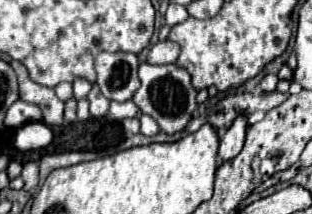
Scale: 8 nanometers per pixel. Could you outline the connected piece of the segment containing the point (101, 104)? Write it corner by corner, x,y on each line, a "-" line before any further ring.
93,84
87,100
91,104
91,116
93,118
101,118
101,116
105,116
109,112
109,100
101,94
101,90
97,88
97,84

